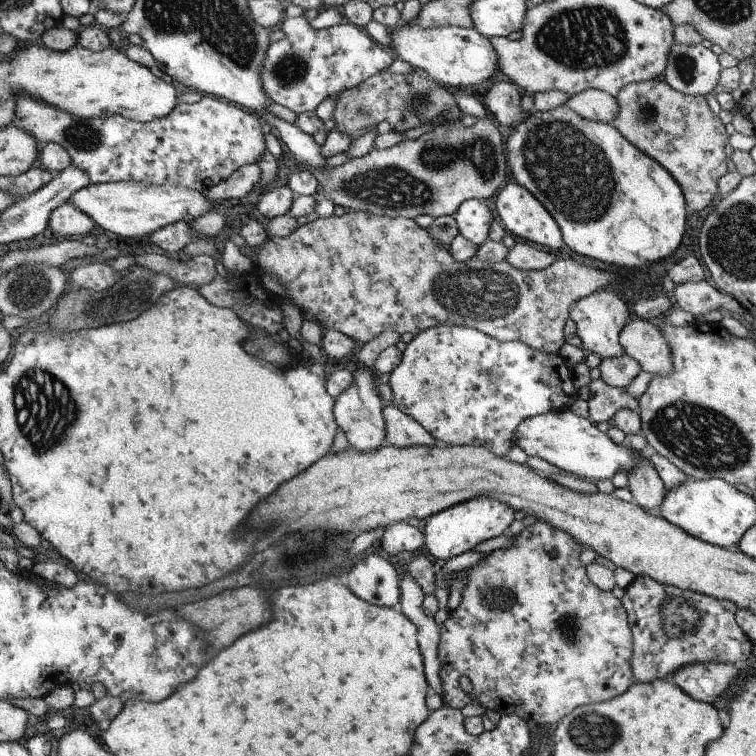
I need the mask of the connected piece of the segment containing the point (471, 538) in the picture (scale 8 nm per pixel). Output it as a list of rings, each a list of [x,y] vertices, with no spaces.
[[[478,495],[476,498],[458,503],[442,512],[433,514],[425,521],[424,536],[428,552],[442,564],[452,556],[468,552],[478,543],[500,536],[506,528],[512,525],[515,510],[509,504],[496,497]]]

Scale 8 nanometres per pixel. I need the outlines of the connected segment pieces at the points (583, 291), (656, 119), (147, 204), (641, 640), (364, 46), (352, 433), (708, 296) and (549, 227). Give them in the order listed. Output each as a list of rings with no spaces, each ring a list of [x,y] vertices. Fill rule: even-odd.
[[[358,211],[351,213],[336,213],[328,218],[312,217],[303,220],[300,226],[288,236],[285,237],[268,237],[265,242],[258,247],[258,256],[256,263],[264,270],[270,272],[288,287],[288,298],[290,302],[296,305],[303,318],[314,319],[318,321],[324,331],[328,329],[339,330],[353,338],[357,342],[357,348],[352,356],[358,354],[362,346],[369,340],[376,338],[380,332],[390,330],[398,332],[402,335],[404,332],[410,334],[420,334],[422,331],[428,330],[430,327],[438,325],[456,325],[459,327],[468,327],[479,330],[500,342],[522,341],[524,344],[531,346],[533,349],[548,353],[558,354],[560,347],[564,341],[564,326],[566,320],[570,316],[572,304],[581,298],[587,297],[589,294],[600,291],[601,288],[606,288],[608,284],[619,282],[621,278],[613,272],[590,267],[590,265],[580,264],[573,259],[558,259],[553,265],[548,268],[537,271],[525,271],[518,267],[512,266],[508,261],[497,263],[487,263],[477,256],[468,259],[467,261],[455,261],[453,254],[450,252],[449,245],[439,245],[438,241],[430,234],[427,228],[420,227],[414,219],[407,218],[388,218],[379,217],[375,214]]]
[[[659,79],[627,84],[616,98],[620,110],[617,118],[610,124],[619,130],[626,140],[659,162],[672,175],[682,189],[688,209],[698,212],[715,203],[720,195],[718,179],[728,172],[724,148],[728,144],[729,135],[726,133],[726,125],[712,112],[706,98],[702,95],[682,94],[666,81]]]
[[[118,181],[109,183],[90,183],[77,190],[66,203],[73,204],[86,213],[100,228],[107,233],[117,234],[122,238],[136,238],[148,235],[167,224],[178,221],[191,223],[205,212],[217,209],[224,203],[214,205],[203,194],[203,190],[153,185],[145,182]]]
[[[642,575],[635,576],[634,580],[625,588],[621,601],[626,609],[633,634],[631,667],[636,681],[652,682],[654,679],[664,678],[664,676],[670,679],[670,675],[677,668],[690,663],[723,662],[740,665],[752,656],[753,641],[748,639],[748,636],[736,623],[734,614],[739,608],[732,601],[665,585]],[[668,597],[685,598],[702,613],[701,623],[697,625],[694,633],[682,635],[677,639],[668,638],[662,628],[659,611],[660,605]]]
[[[301,15],[284,17],[278,28],[284,36],[269,44],[261,68],[261,83],[272,102],[289,108],[295,115],[314,112],[324,99],[353,89],[367,78],[388,69],[395,59],[392,52],[374,41],[364,28],[350,22],[315,29]]]
[[[357,368],[352,374],[353,381],[349,388],[343,390],[337,396],[334,414],[338,426],[345,432],[351,446],[362,452],[370,452],[386,444],[383,399],[380,398],[377,386],[374,383],[376,376],[372,374],[371,369]]]
[[[706,279],[695,283],[682,283],[677,285],[671,293],[677,308],[691,312],[696,320],[697,316],[711,310],[724,310],[725,313],[733,314],[741,318],[746,308],[728,293],[719,291],[711,286]]]
[[[517,182],[506,184],[496,196],[496,212],[500,216],[498,222],[504,224],[503,228],[506,228],[510,234],[514,234],[514,237],[524,238],[528,242],[546,246],[550,250],[556,250],[565,243],[560,227],[552,218],[552,215],[541,202],[538,202],[537,198],[534,198],[534,195],[527,188],[520,186]]]

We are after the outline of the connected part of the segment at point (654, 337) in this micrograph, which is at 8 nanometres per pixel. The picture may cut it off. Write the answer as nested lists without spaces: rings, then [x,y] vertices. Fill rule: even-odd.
[[[648,319],[630,320],[621,330],[620,344],[624,352],[637,360],[642,370],[654,375],[667,375],[671,371],[670,347],[659,326]]]

